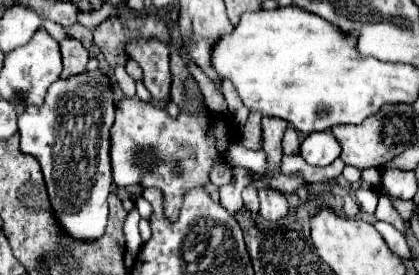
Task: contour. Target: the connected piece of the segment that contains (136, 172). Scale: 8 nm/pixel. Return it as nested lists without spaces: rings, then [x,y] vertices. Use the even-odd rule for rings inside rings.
[[[194,78],[186,80],[188,96],[192,98],[196,92],[196,100],[202,102],[202,112],[192,116],[188,112],[180,112],[178,118],[170,118],[166,110],[160,110],[154,104],[140,102],[138,98],[122,98],[116,106],[116,122],[112,126],[112,174],[116,186],[124,188],[130,184],[140,184],[142,188],[160,188],[164,196],[164,216],[174,222],[182,208],[182,196],[192,186],[206,186],[210,168],[226,160],[226,148],[230,146],[232,126],[226,126],[226,120],[214,120],[208,132],[208,108],[204,106],[204,98],[200,94]],[[180,166],[182,174],[174,174],[174,168]]]

